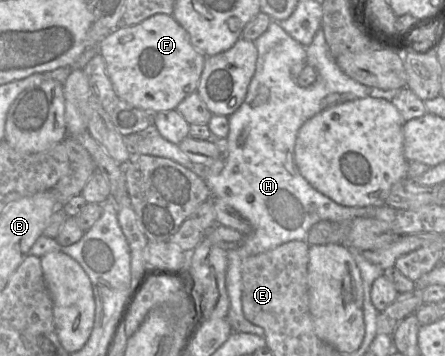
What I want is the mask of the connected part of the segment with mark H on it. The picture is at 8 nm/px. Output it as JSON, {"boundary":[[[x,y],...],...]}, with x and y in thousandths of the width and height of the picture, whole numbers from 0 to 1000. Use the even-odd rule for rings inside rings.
{"boundary":[[[609,56],[602,81],[569,115],[580,146],[575,197],[557,242],[548,287],[524,320],[512,326],[515,374],[508,385],[512,402],[510,441],[497,486],[490,492],[467,492],[461,466],[436,461],[407,424],[400,407],[364,385],[348,354],[339,354],[321,371],[303,374],[317,376],[317,388],[294,421],[306,433],[384,447],[438,483],[461,508],[476,553],[494,559],[526,584],[562,626],[566,652],[560,660],[551,660],[548,680],[533,699],[510,705],[508,806],[517,865],[508,896],[521,916],[526,933],[566,935],[584,947],[596,947],[593,924],[560,904],[546,879],[542,775],[542,742],[546,730],[555,722],[616,699],[643,680],[661,674],[688,677],[697,640],[717,621],[771,624],[802,610],[838,612],[847,584],[847,579],[780,581],[762,576],[715,539],[688,508],[674,489],[661,447],[661,413],[672,362],[692,334],[742,298],[827,270],[858,275],[879,287],[883,270],[894,256],[863,256],[849,247],[831,247],[780,213],[757,185],[753,163],[742,152],[724,79],[712,84],[701,121],[685,135],[647,98],[629,76],[625,62]],[[670,177],[688,177],[710,197],[712,219],[701,239],[681,247],[663,230],[663,219],[654,211],[652,197],[661,180]],[[593,247],[602,250],[604,275],[598,289],[587,289],[580,287],[580,272]]]}

